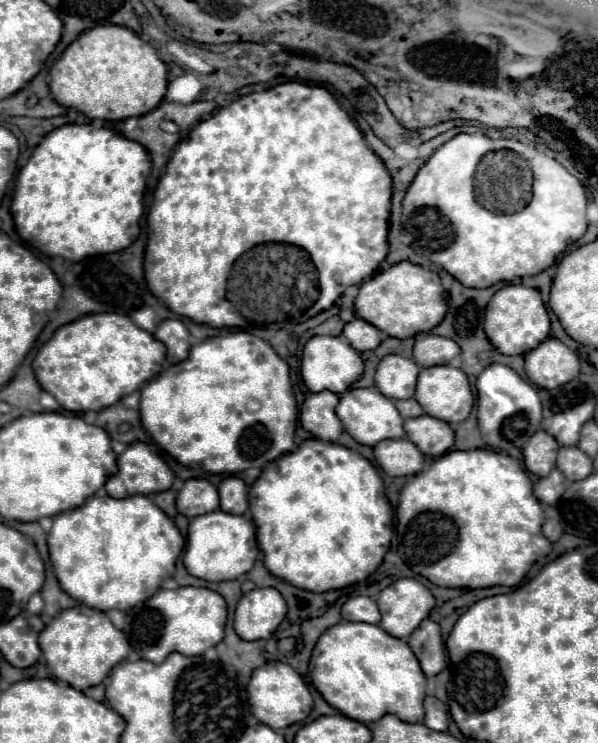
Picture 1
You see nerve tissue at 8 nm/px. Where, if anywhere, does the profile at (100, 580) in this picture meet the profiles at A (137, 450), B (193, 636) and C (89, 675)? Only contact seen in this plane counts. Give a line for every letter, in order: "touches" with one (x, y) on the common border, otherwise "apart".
A: touches (127, 496)
B: touches (146, 599)
C: touches (88, 606)

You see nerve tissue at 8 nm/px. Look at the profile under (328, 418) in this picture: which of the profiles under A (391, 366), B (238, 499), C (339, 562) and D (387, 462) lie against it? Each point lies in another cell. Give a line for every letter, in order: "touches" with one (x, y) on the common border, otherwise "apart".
A: apart
B: apart
C: touches (324, 440)
D: apart

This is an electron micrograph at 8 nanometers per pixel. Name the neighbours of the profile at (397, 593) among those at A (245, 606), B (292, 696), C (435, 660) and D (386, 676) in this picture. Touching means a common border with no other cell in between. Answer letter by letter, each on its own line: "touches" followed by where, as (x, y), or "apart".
A: apart
B: apart
C: touches (416, 627)
D: touches (389, 633)

